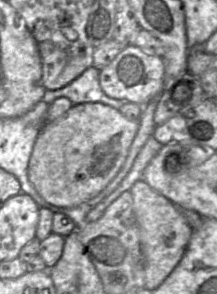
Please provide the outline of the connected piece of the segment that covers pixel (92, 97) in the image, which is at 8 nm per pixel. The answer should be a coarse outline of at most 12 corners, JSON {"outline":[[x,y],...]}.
{"outline":[[88,67],[68,85],[46,90],[47,104],[68,98],[74,105],[104,103],[120,109],[127,100],[111,98],[99,82],[99,70]]}

